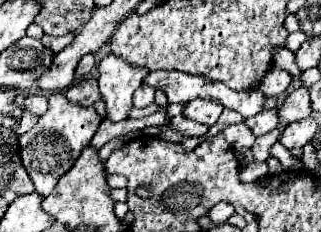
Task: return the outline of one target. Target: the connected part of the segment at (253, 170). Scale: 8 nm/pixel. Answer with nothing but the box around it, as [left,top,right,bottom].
[239,160,267,184]

